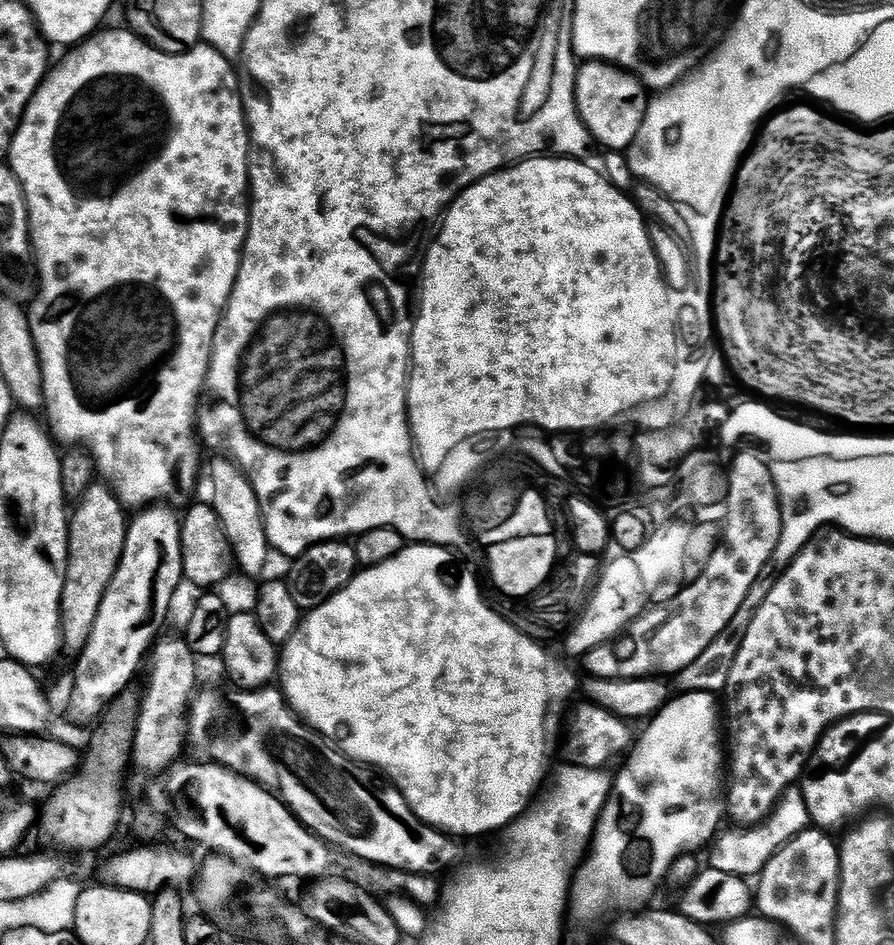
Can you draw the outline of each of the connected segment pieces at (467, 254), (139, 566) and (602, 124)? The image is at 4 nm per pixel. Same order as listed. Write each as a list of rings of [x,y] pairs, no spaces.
[[[545,154],[539,158],[531,160],[521,160],[520,163],[511,165],[501,171],[495,172],[492,176],[484,176],[477,184],[471,184],[469,188],[464,189],[451,204],[448,205],[443,217],[442,223],[439,225],[440,233],[436,236],[436,241],[432,245],[427,245],[426,251],[422,256],[422,271],[418,277],[418,311],[414,316],[412,325],[412,362],[410,365],[410,375],[408,377],[408,425],[416,431],[416,439],[419,441],[422,468],[440,467],[441,460],[444,460],[445,453],[460,442],[461,437],[472,436],[475,432],[484,432],[485,429],[505,428],[507,425],[521,424],[523,421],[532,421],[535,424],[542,424],[548,428],[589,428],[595,424],[606,422],[615,412],[621,409],[629,408],[629,405],[637,404],[641,400],[648,400],[649,397],[656,397],[658,400],[668,400],[672,402],[672,392],[674,390],[696,390],[698,384],[698,374],[700,370],[690,370],[690,363],[686,366],[686,372],[678,372],[678,380],[670,382],[671,363],[679,355],[678,344],[680,338],[678,335],[679,311],[674,310],[672,304],[671,289],[667,284],[664,269],[661,267],[660,260],[656,255],[656,248],[652,245],[652,234],[649,225],[646,223],[646,217],[636,205],[635,199],[631,195],[628,196],[624,192],[619,192],[606,177],[600,172],[595,172],[590,165],[584,164],[580,158],[553,158],[551,155]]]
[[[152,504],[144,509],[136,518],[129,521],[126,543],[123,546],[122,558],[119,559],[118,570],[110,580],[107,594],[103,596],[102,606],[99,607],[98,618],[95,619],[91,636],[100,640],[114,638],[117,640],[132,638],[137,635],[136,623],[142,623],[150,614],[151,591],[154,576],[162,556],[162,542],[166,542],[168,550],[181,550],[180,521],[181,517],[166,506]]]
[[[584,62],[576,74],[576,108],[593,141],[604,148],[627,150],[648,113],[649,97],[635,76],[603,62]]]

